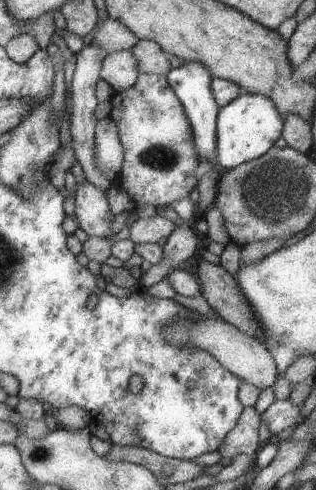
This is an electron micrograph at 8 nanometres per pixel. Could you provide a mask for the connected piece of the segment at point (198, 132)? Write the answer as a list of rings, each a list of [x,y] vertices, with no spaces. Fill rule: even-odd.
[[[192,60],[167,72],[166,78],[186,108],[186,114],[193,128],[194,146],[197,148],[198,158],[202,158],[205,167],[210,165],[218,167],[214,152],[217,149],[217,116],[221,112],[221,107],[213,96],[213,72],[204,62]]]

